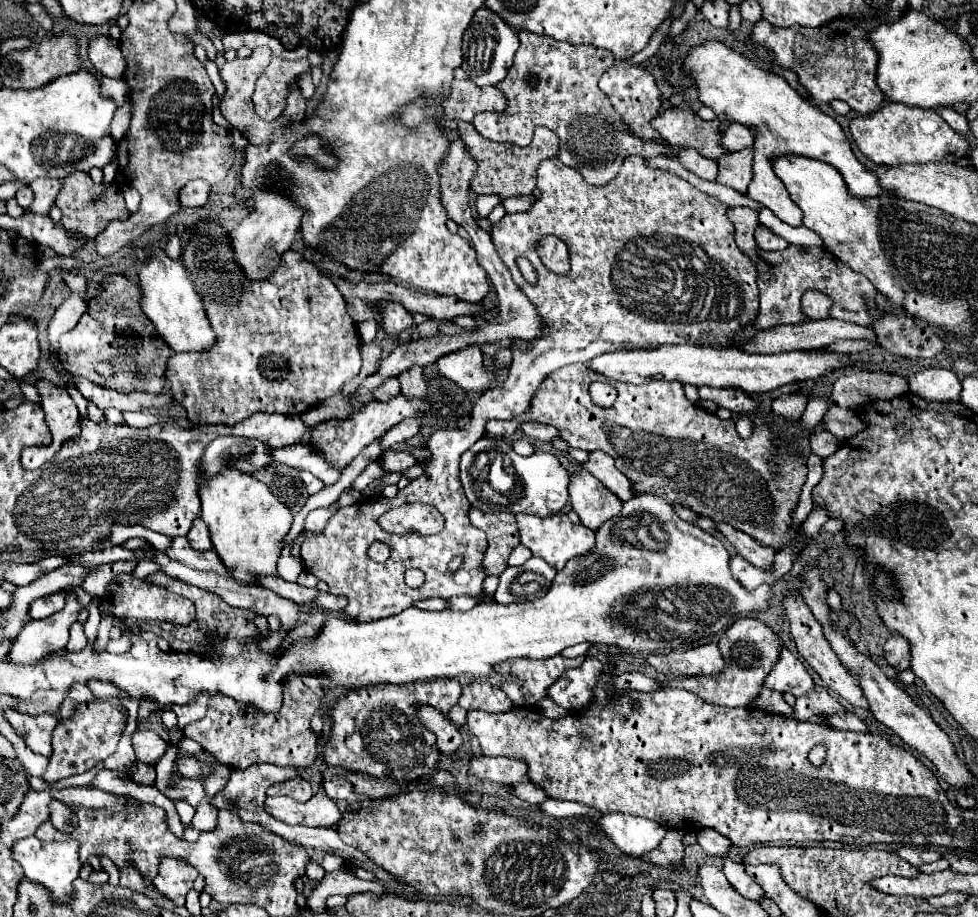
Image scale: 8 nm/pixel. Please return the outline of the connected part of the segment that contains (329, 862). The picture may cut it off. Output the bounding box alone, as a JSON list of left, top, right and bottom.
[322,853,346,871]

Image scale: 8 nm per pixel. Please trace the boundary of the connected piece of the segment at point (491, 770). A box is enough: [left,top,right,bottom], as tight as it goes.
[470,757,530,785]

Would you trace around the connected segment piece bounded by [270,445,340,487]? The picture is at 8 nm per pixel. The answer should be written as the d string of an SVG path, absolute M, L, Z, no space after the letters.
M290 445L290 447L282 447L282 449L272 449L270 459L274 463L284 463L290 467L306 469L312 475L316 475L326 487L334 485L340 477L338 469L330 469L330 465L326 465L326 461L322 461L322 457L318 453L314 453L314 449L310 449L310 445L306 445L306 447Z

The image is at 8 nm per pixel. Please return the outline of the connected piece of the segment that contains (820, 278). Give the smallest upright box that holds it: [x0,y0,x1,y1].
[730,207,876,329]

